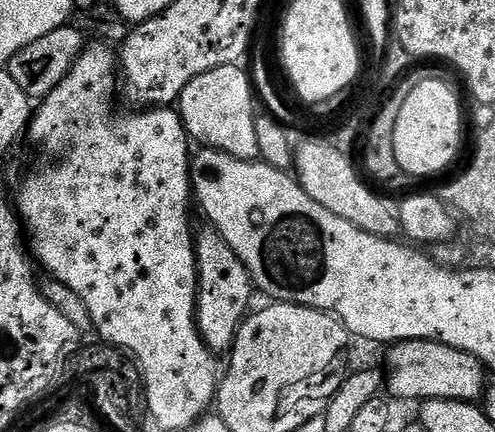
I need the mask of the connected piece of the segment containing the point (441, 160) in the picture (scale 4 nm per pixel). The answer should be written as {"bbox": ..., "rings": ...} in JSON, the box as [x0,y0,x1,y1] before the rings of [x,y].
{"bbox":[394,79,460,177],"rings":[[[443,79],[435,81],[423,81],[418,83],[418,87],[414,87],[414,92],[406,98],[406,104],[402,107],[402,111],[398,111],[398,124],[394,127],[394,155],[398,155],[398,163],[401,170],[405,174],[409,173],[412,177],[432,177],[435,173],[440,173],[452,160],[456,157],[456,152],[460,149],[460,101],[456,98],[456,93],[447,85]]]}

